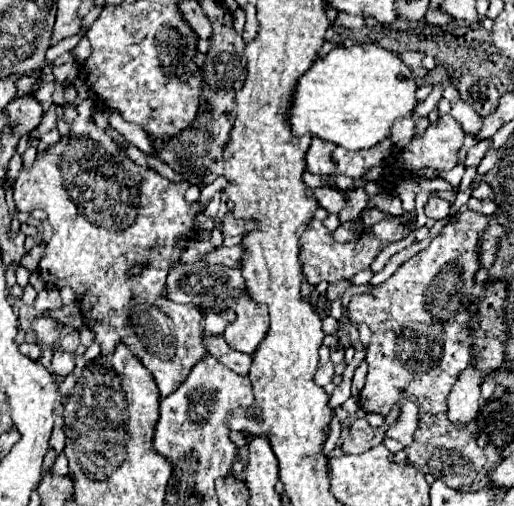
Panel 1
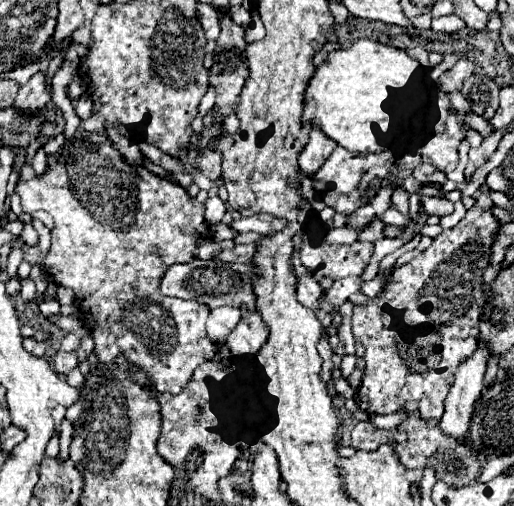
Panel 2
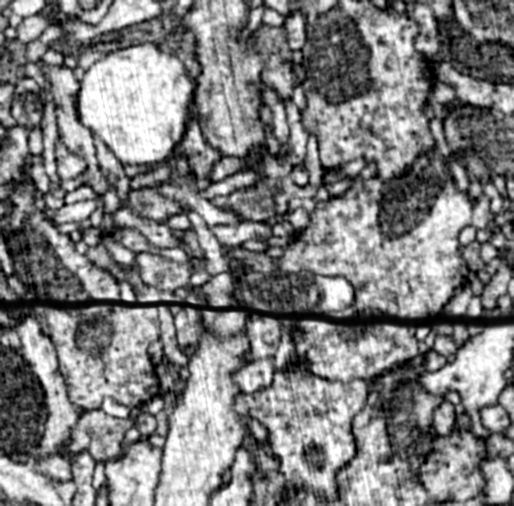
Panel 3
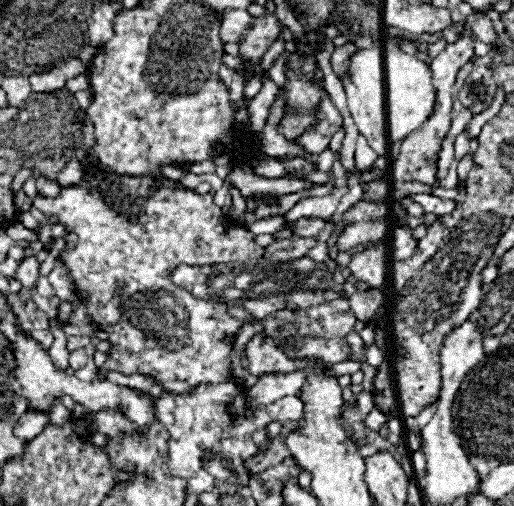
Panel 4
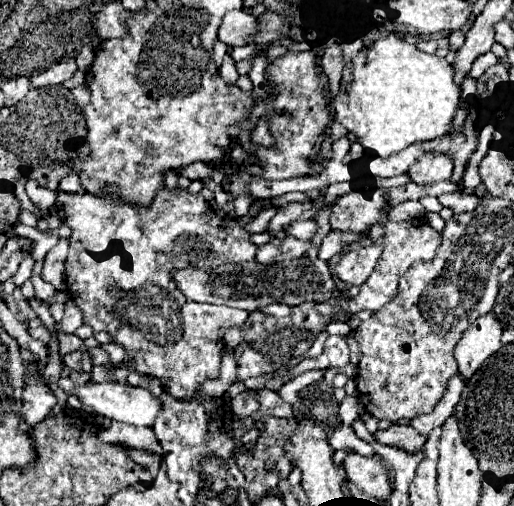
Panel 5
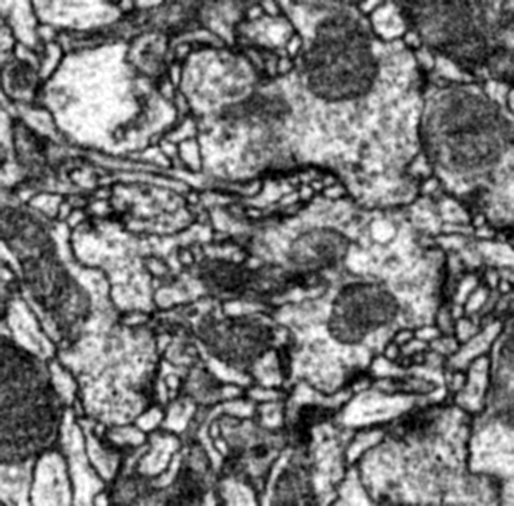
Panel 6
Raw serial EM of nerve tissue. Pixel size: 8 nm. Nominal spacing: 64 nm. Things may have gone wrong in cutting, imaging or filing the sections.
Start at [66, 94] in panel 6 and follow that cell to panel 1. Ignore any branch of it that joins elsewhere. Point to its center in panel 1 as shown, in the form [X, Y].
[351, 98]

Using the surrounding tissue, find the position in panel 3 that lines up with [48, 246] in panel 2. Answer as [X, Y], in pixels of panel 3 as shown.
[466, 261]

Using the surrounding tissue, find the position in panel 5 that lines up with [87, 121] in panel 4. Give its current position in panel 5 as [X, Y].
[80, 121]

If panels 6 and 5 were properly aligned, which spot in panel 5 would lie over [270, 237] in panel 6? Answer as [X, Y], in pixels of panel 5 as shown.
[243, 237]

